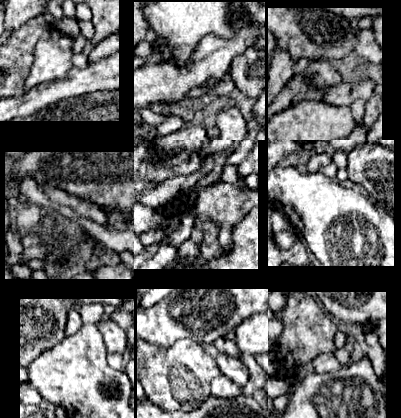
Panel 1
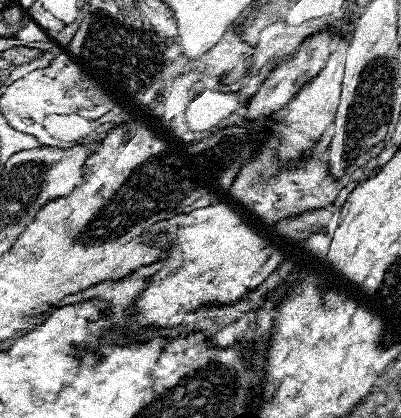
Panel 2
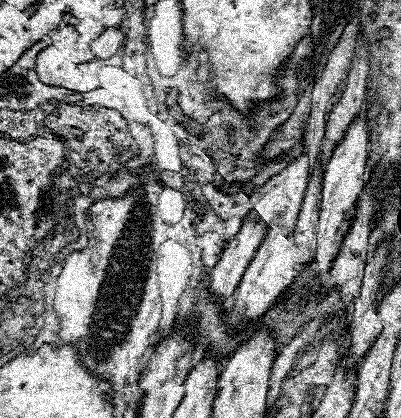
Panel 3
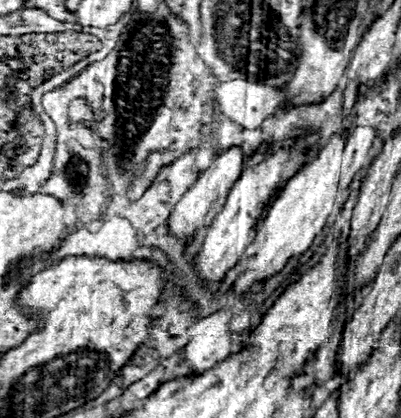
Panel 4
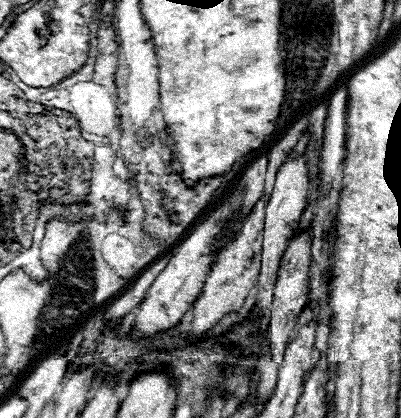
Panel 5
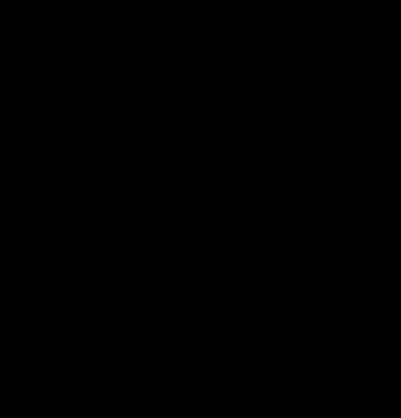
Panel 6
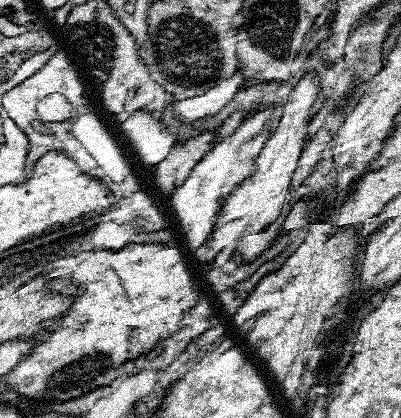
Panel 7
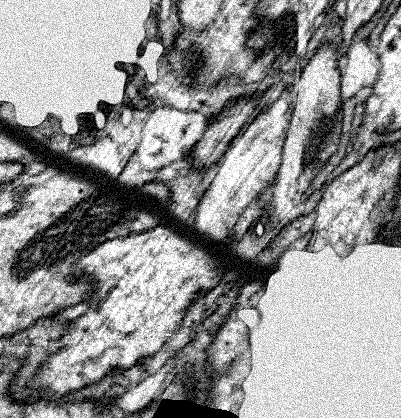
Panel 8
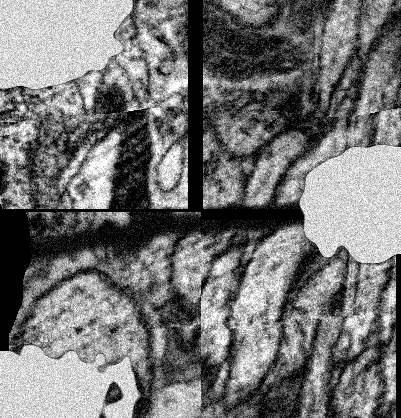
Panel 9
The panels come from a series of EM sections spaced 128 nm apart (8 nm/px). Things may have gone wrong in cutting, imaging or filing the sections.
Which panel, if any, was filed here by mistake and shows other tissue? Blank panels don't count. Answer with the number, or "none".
1

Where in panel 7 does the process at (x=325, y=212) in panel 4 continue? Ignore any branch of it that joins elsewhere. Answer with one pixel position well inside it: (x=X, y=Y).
(x=256, y=203)

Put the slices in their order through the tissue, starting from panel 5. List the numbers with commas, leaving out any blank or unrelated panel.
5, 3, 9, 4, 7, 8, 2

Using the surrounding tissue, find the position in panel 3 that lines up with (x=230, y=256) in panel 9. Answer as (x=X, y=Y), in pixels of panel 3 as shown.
(x=228, y=319)

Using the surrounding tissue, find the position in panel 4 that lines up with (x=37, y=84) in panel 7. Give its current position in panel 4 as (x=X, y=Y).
(x=68, y=80)

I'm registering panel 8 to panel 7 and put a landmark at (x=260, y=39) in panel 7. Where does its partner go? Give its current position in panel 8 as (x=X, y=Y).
(x=262, y=53)

